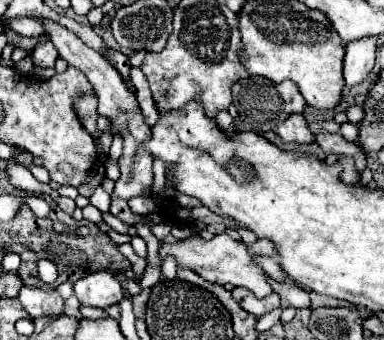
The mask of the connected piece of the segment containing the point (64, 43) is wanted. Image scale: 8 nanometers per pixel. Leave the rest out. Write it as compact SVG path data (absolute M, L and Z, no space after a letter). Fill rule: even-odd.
M42 20L42 22L46 26L46 34L50 36L52 44L56 46L58 54L68 64L86 72L86 76L96 92L96 98L98 98L98 114L108 118L112 122L112 130L122 134L122 138L124 138L124 152L118 160L120 162L120 178L116 180L112 200L130 200L132 196L148 194L152 188L152 156L144 148L144 142L148 142L152 138L152 132L150 132L150 126L144 122L144 114L138 106L136 94L126 88L118 70L102 54L88 48L76 34L72 34L68 28L64 28L52 20Z

